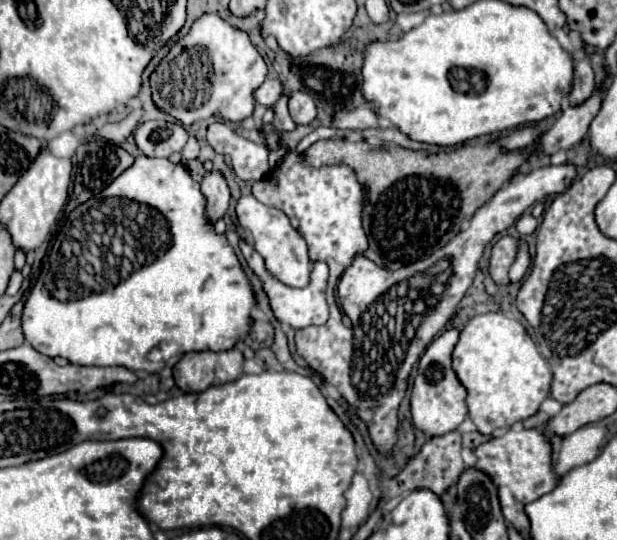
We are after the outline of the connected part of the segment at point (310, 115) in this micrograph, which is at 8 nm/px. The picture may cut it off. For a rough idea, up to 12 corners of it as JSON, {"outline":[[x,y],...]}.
{"outline":[[304,91],[288,93],[288,109],[298,125],[310,125],[316,105]]}

